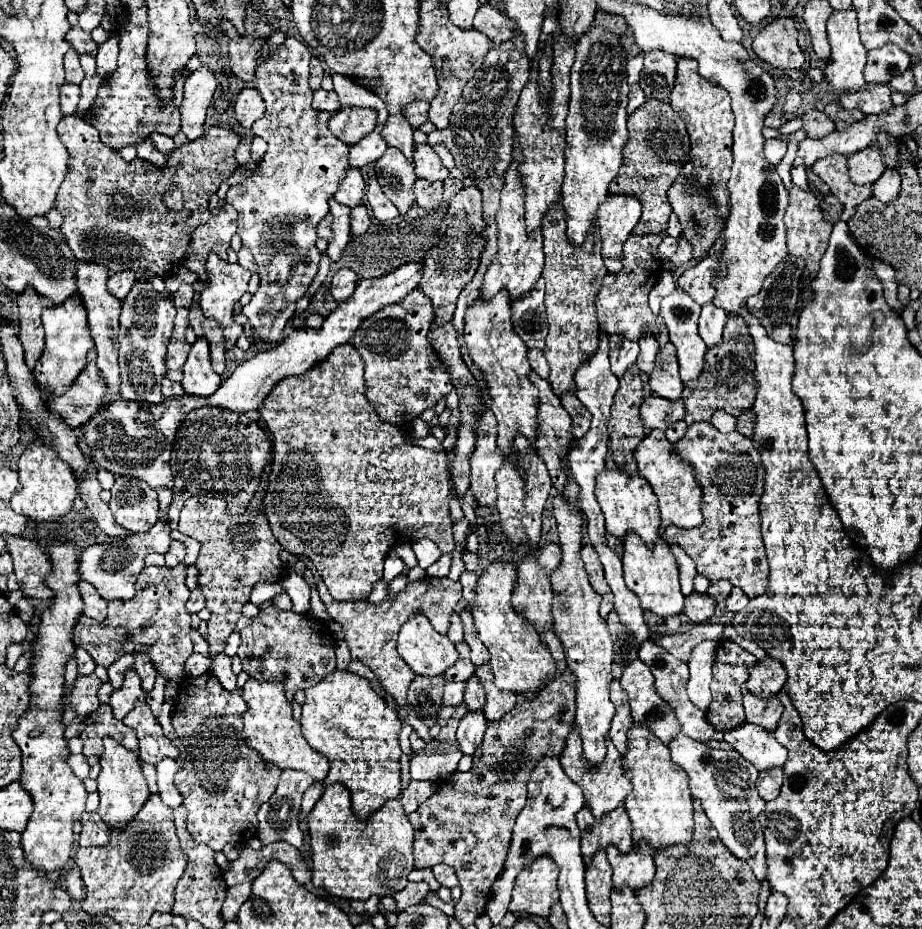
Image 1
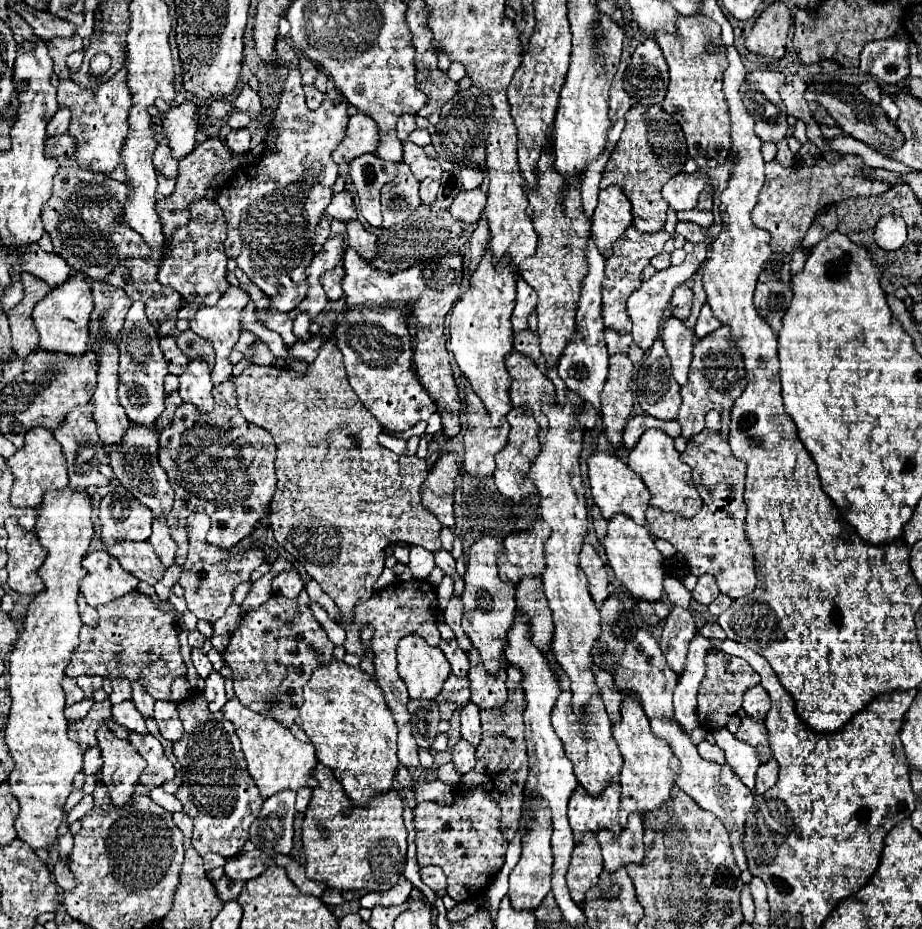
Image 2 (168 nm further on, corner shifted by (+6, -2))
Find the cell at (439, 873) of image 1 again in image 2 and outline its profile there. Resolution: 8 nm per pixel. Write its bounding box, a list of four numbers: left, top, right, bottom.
[421,866,447,892]

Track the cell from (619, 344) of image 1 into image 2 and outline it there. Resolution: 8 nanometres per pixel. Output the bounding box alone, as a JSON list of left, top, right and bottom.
[605,330,631,356]

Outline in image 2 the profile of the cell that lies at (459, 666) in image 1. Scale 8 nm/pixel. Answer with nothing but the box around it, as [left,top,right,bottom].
[437,620,469,676]

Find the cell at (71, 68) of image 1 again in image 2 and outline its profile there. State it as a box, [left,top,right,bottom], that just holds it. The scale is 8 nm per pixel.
[47,35,131,174]

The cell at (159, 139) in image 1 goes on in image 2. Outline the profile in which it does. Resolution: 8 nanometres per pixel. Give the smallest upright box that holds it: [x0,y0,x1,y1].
[153,146,177,178]

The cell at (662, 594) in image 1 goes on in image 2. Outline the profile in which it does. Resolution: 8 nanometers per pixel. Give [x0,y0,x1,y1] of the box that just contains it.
[605,514,665,602]

